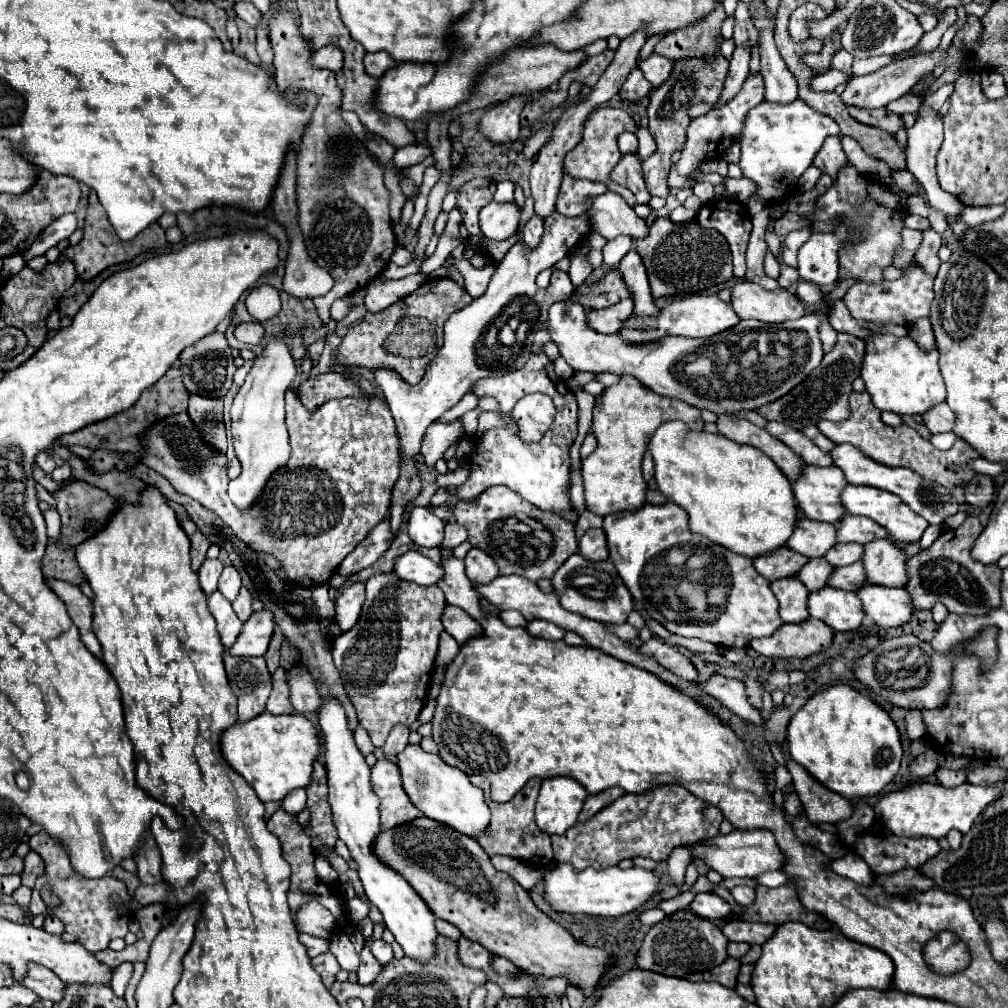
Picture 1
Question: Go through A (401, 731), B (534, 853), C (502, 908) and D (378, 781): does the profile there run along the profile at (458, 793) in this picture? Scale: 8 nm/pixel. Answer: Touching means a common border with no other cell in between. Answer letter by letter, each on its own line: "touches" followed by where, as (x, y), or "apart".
A: touches (400, 751)
B: touches (485, 801)
C: touches (448, 825)
D: touches (404, 789)

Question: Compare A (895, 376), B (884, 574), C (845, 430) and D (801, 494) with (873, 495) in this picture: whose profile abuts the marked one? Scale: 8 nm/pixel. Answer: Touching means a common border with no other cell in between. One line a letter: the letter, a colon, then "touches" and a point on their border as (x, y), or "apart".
A: apart
B: touches (893, 542)
C: apart
D: touches (840, 499)

